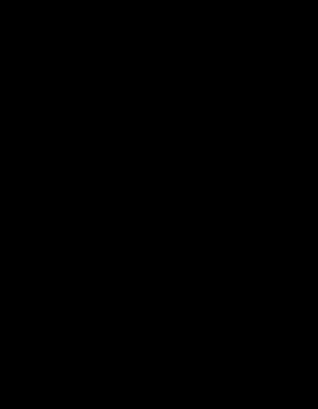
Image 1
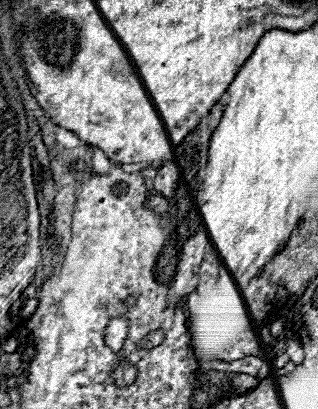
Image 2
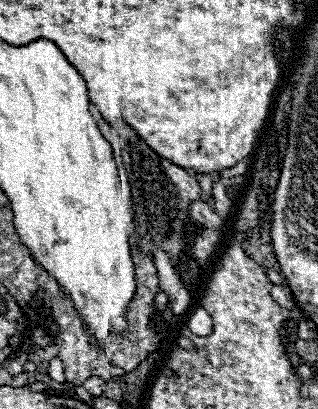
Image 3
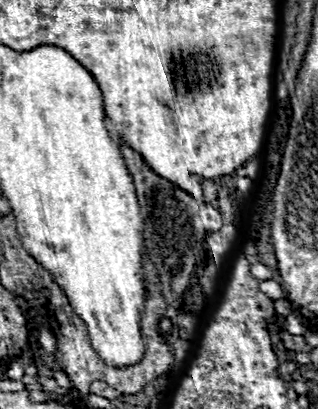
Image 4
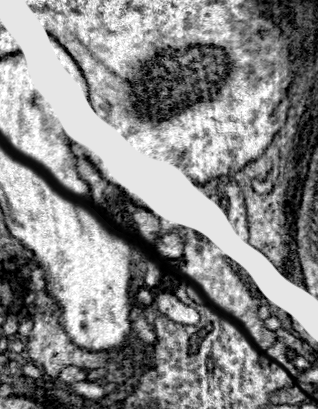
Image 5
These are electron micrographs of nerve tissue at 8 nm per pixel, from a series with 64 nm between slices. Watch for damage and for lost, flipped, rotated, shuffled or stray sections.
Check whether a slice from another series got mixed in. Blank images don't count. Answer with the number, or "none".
none

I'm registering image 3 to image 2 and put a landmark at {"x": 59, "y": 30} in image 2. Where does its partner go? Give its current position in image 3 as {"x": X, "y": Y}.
{"x": 288, "y": 31}

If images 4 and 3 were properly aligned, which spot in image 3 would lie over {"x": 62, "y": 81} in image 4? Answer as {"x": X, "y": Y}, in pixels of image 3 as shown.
{"x": 56, "y": 79}

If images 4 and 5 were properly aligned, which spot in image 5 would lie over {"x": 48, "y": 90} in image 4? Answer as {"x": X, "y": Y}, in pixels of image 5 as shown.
{"x": 10, "y": 101}

